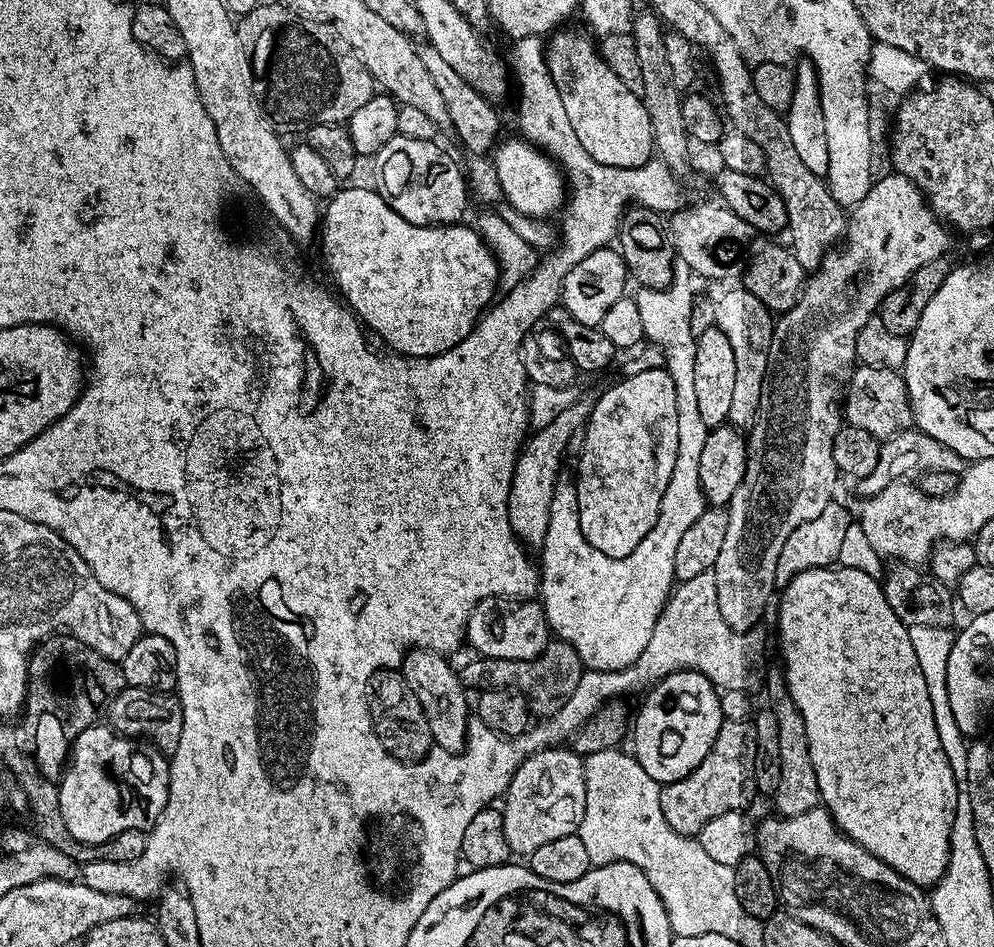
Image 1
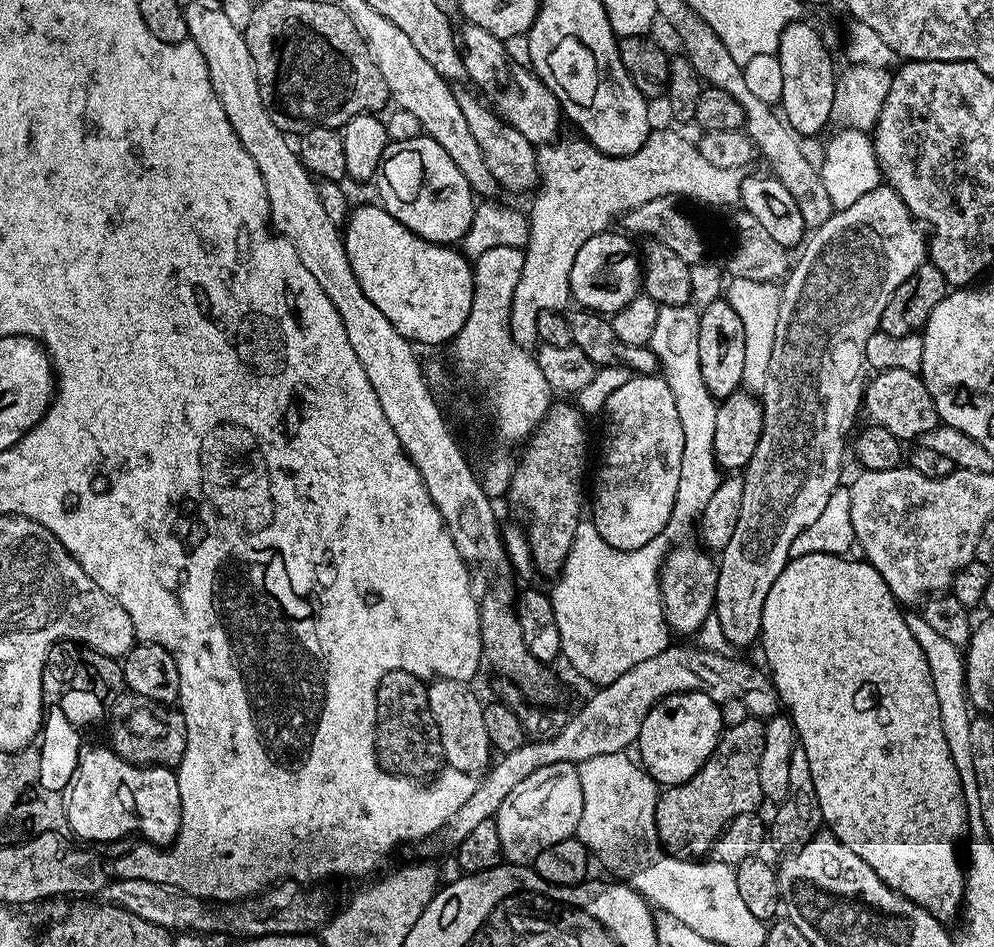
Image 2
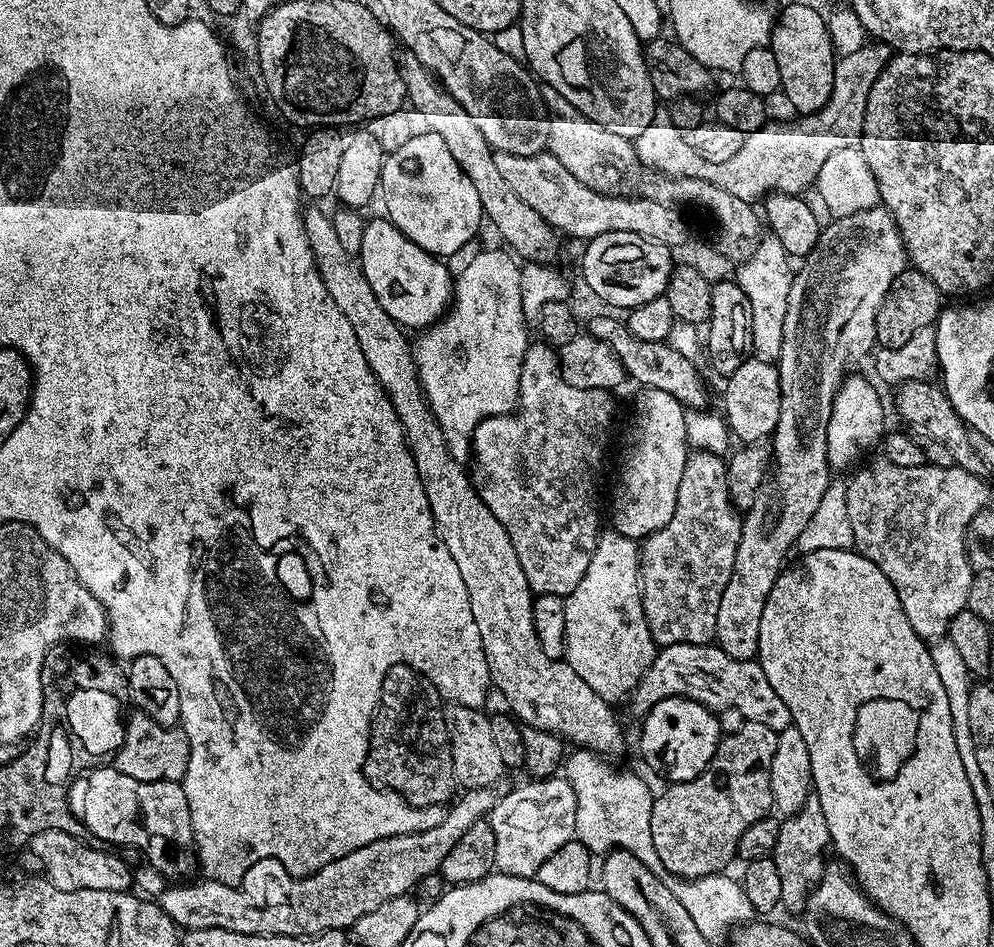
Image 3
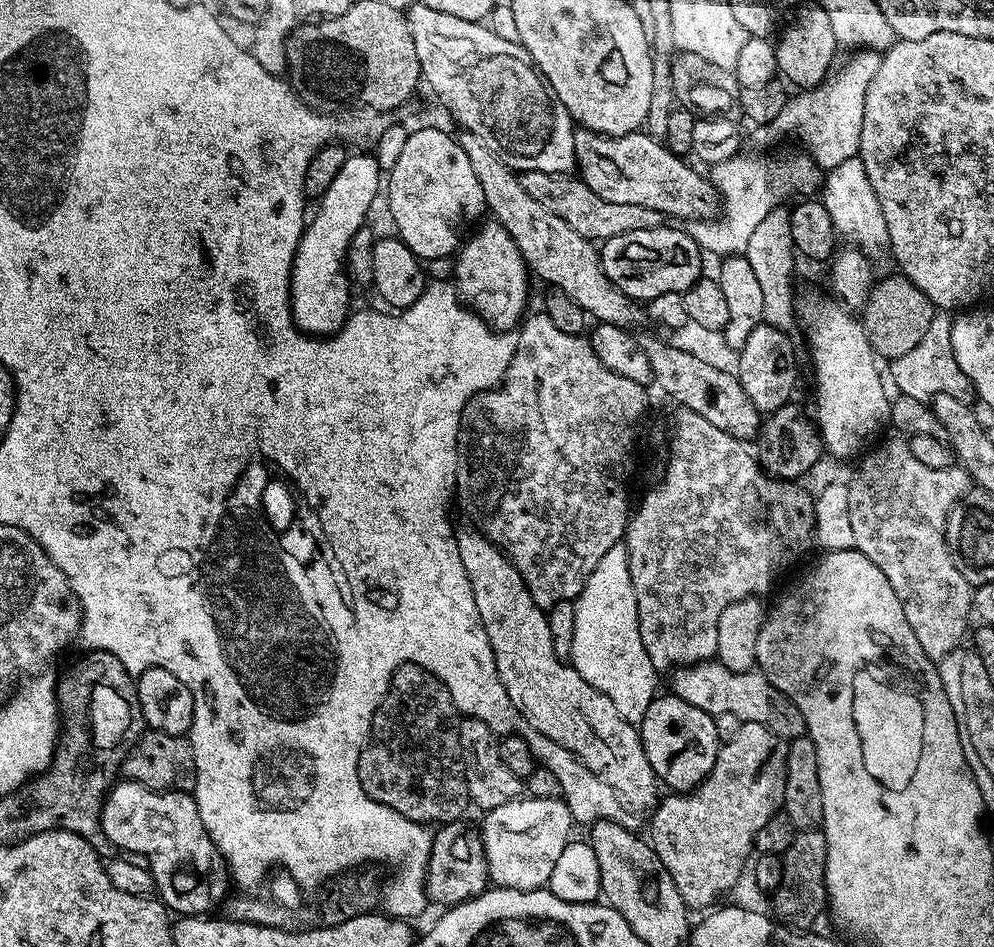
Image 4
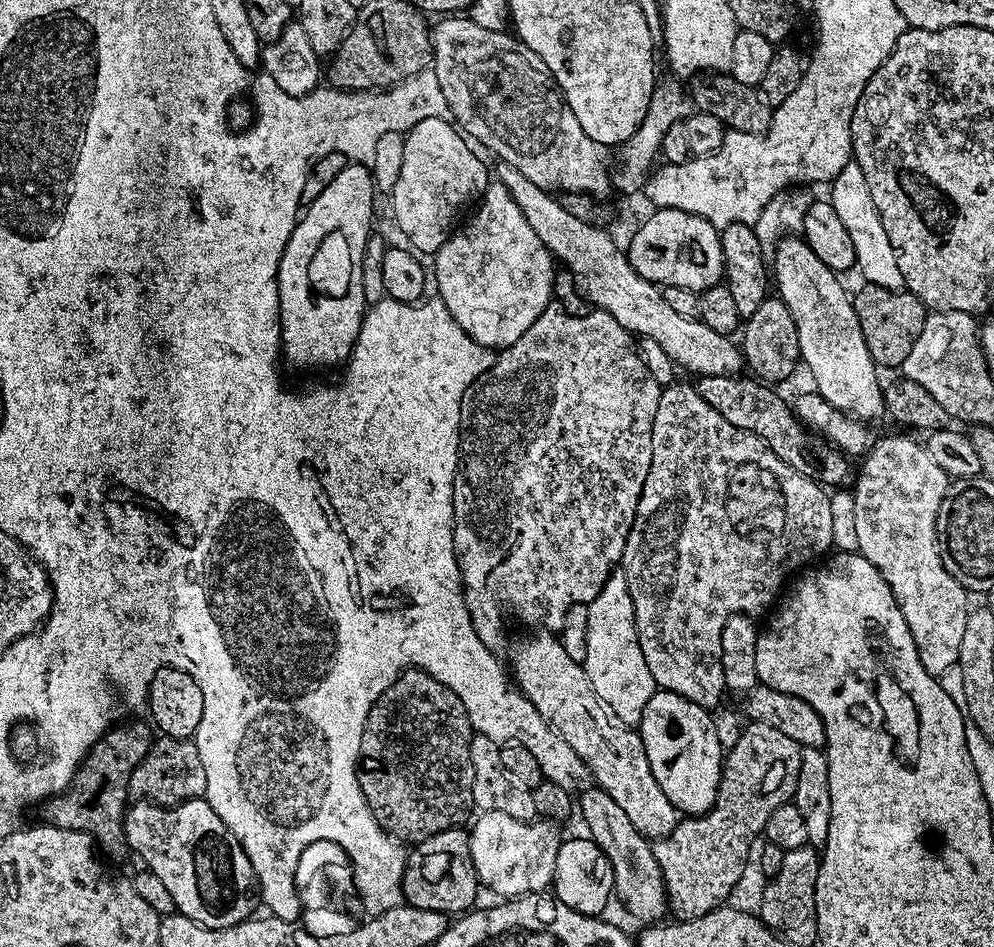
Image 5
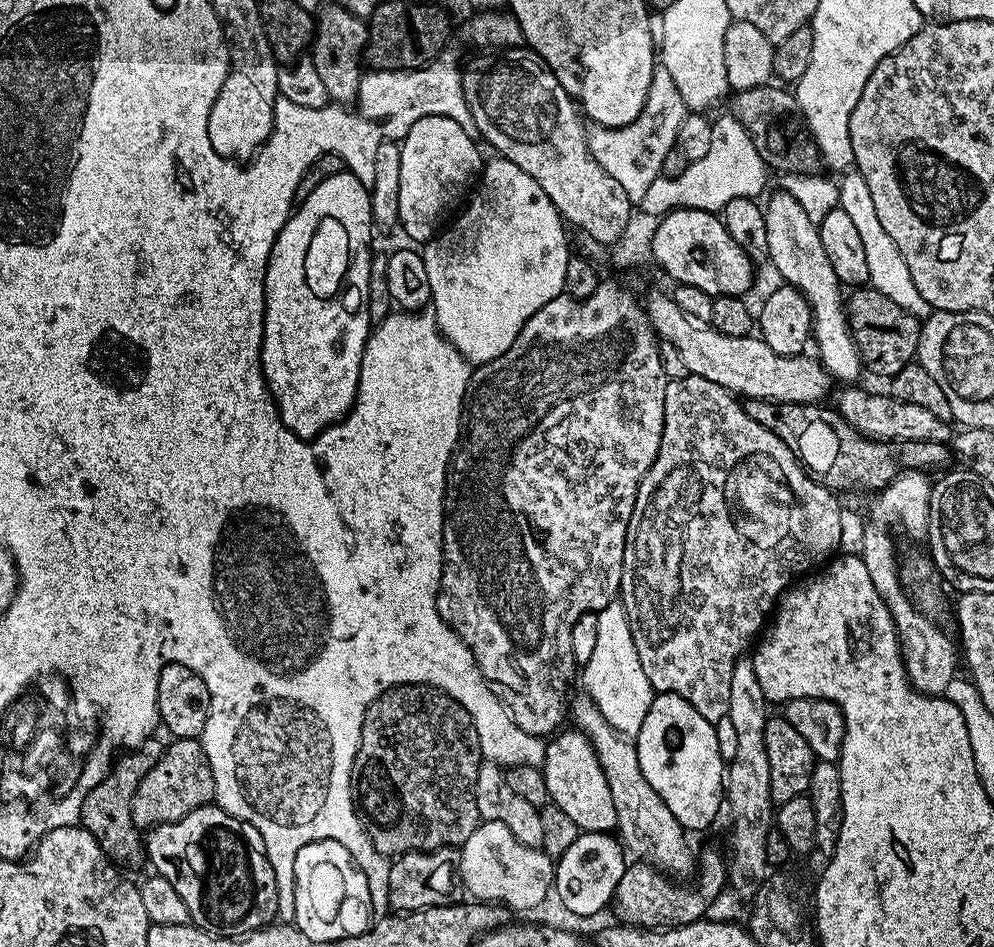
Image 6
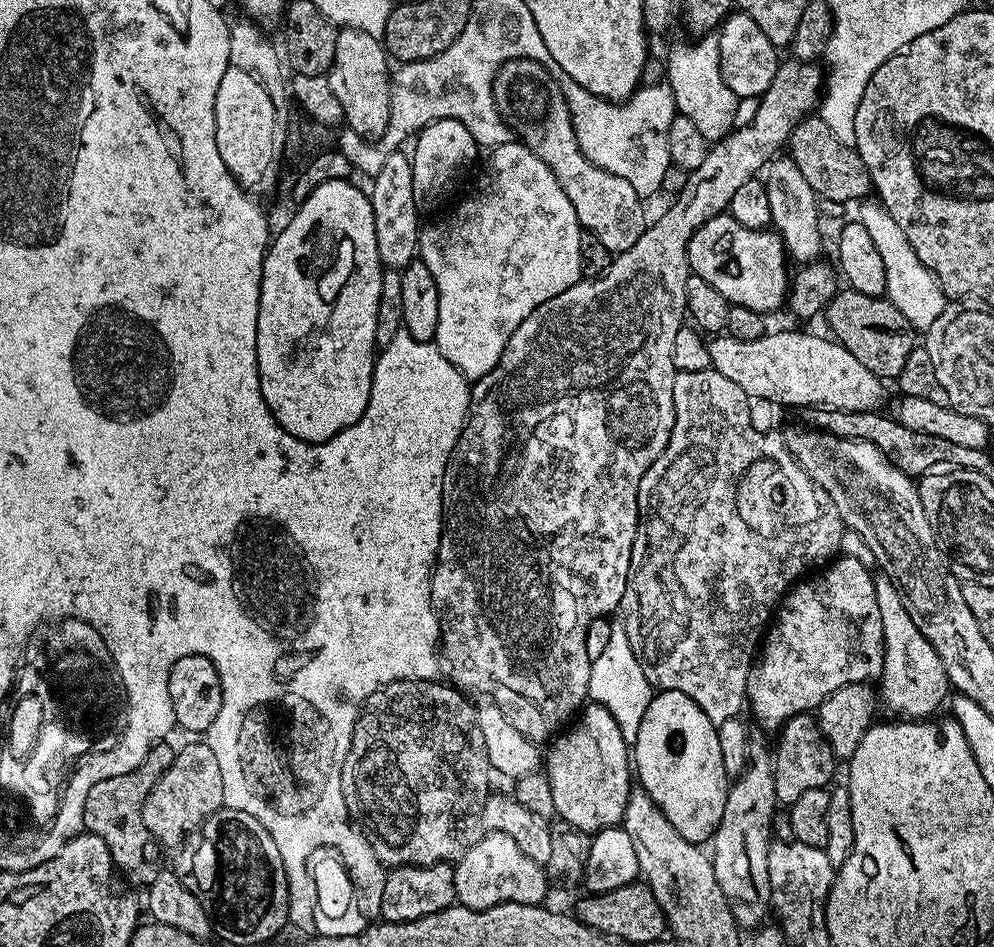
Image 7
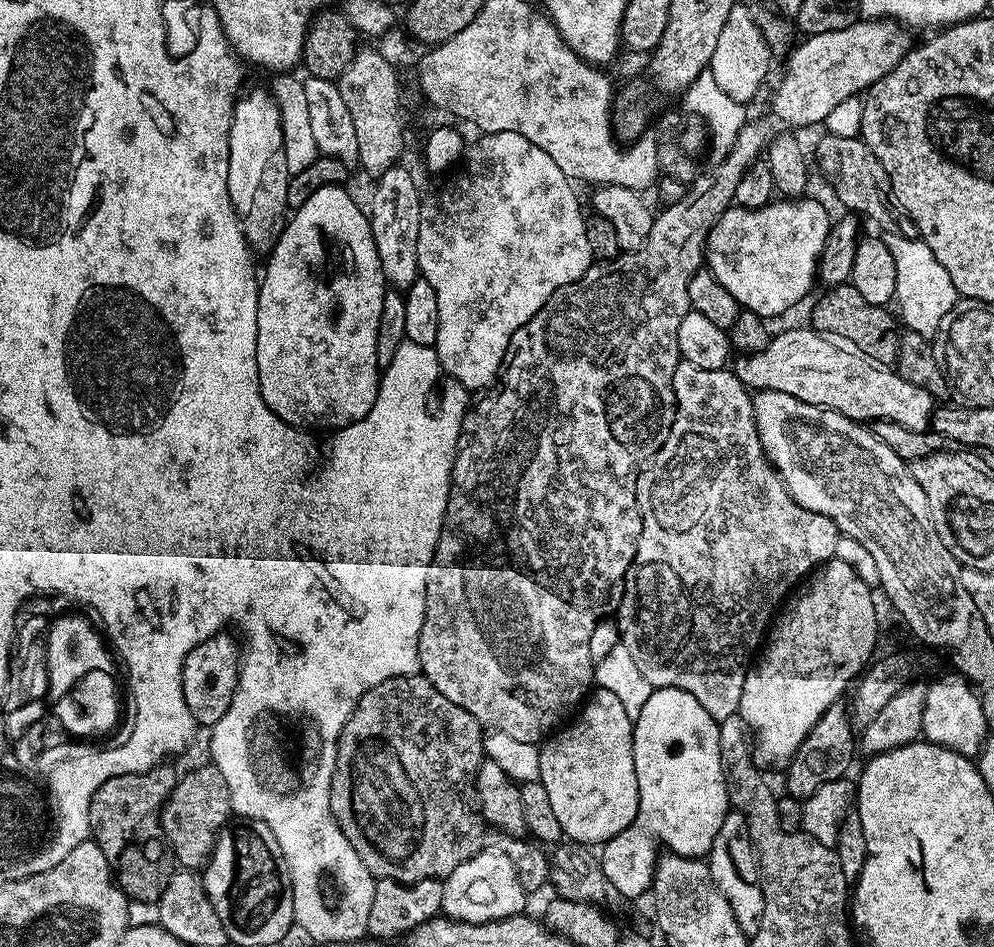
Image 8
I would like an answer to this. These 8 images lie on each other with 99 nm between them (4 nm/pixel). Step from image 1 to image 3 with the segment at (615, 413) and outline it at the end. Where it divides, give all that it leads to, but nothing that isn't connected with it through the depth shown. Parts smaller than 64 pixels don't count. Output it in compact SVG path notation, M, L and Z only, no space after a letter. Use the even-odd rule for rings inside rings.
M646 388L639 394L632 412L632 441L620 464L620 481L612 488L611 524L618 534L637 542L674 518L682 470L690 455L684 405L662 390Z

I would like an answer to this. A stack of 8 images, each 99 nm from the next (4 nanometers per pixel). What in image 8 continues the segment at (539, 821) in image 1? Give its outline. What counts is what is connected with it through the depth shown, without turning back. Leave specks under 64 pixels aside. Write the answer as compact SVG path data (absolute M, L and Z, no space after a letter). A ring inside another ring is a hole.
M482 850L471 856L458 870L454 870L442 883L442 912L449 920L461 920L471 924L481 924L491 920L501 920L507 916L518 916L525 911L526 893L522 882L518 882L518 874L514 870L514 862L506 858L499 850Z

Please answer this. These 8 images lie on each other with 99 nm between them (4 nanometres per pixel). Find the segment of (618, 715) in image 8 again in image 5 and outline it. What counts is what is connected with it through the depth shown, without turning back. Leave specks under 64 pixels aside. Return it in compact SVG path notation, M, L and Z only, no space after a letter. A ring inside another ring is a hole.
M599 786L591 787L578 796L578 816L584 819L584 824L588 827L587 835L606 854L614 870L615 895L618 900L620 896L625 910L634 919L641 920L641 925L655 925L665 919L669 906L664 890L664 876L652 853L652 844L648 837L634 830L634 822L626 818L622 806L618 806L618 802L610 798L610 794L603 792Z

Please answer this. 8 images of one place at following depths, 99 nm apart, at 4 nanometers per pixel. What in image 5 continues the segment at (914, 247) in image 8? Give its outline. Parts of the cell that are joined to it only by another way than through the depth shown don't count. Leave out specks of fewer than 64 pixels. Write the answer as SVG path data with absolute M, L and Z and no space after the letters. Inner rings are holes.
M855 166L842 169L831 182L830 189L832 189L830 202L834 210L838 210L838 218L842 218L842 226L846 226L850 242L854 242L858 272L864 275L863 279L869 284L889 288L892 292L901 291L904 288L902 270L898 270L898 262L894 258L894 246L890 246L890 238L886 238L886 230L882 230L878 210L874 210L874 198L870 198L870 186L866 186L862 170Z

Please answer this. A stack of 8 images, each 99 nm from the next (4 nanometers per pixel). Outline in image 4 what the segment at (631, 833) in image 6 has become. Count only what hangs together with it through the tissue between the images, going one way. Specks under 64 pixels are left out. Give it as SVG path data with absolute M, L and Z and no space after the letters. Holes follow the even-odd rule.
M475 530L456 536L456 554L462 558L462 566L466 566L466 574L470 578L472 604L478 606L486 638L490 638L490 650L494 650L498 678L506 694L510 694L510 702L514 702L524 721L534 730L546 734L546 738L566 746L566 750L574 753L595 776L601 776L629 809L651 809L658 800L658 781L656 771L646 758L646 750L640 740L637 725L626 722L626 718L622 718L622 714L614 710L614 702L610 702L606 694L590 686L590 682L586 682L586 678L582 678L582 674L578 674L571 663L558 659L554 654L545 609L534 602L520 571L512 565L505 553Z

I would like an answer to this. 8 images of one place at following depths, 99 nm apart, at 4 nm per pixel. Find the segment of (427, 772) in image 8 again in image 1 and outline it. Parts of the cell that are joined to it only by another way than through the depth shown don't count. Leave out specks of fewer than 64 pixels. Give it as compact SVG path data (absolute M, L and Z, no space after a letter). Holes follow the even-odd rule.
M396 670L375 672L368 689L368 713L372 719L372 728L382 742L385 753L395 760L415 762L423 760L433 751L430 722L418 702L418 694L406 686L403 675Z

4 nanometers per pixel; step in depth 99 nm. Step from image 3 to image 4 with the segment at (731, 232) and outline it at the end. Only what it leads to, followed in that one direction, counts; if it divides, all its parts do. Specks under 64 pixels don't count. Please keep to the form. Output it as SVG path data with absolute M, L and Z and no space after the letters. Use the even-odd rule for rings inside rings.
M580 130L575 135L574 150L579 179L590 186L598 198L606 198L606 202L626 202L626 206L646 206L650 210L658 210L665 217L677 216L680 222L713 220L721 215L721 196L709 177L704 172L695 172L685 157L676 156L665 143L647 131L631 132L625 136L601 136L599 132Z

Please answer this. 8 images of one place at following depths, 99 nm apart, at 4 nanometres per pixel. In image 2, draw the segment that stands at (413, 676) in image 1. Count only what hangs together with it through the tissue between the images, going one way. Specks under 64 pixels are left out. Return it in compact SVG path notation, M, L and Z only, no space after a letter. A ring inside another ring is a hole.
M433 679L428 684L428 705L434 726L438 726L438 738L442 738L444 764L459 772L480 774L489 767L494 749L490 738L486 738L486 725L482 718L484 704L468 688L471 687L463 680Z

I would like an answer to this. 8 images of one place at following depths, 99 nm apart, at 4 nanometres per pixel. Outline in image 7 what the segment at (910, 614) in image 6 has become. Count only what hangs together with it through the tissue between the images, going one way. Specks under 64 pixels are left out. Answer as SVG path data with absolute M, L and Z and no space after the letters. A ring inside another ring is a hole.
M880 574L875 577L875 581L878 614L882 618L882 638L884 639L884 670L878 677L879 699L882 704L885 704L893 712L893 717L896 718L927 720L935 717L939 713L936 711L939 710L940 703L944 699L946 699L945 701L949 699L950 685L946 674L946 666L942 666L942 658L938 658L938 652L934 650L934 646L930 646L930 642L926 642L926 634L922 634L922 630L918 630L918 626L914 626L914 618L910 618L902 598L890 582L890 578Z

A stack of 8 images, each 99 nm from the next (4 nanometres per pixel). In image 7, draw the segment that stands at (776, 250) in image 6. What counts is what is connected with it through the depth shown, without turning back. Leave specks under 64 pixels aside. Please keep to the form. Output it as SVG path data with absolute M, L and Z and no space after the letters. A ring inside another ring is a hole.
M789 158L780 159L773 159L766 168L766 183L772 215L771 227L780 233L780 238L784 241L785 253L793 261L794 259L802 260L798 262L815 261L821 255L820 220L822 221L822 212L818 207L817 194L810 188L794 161Z

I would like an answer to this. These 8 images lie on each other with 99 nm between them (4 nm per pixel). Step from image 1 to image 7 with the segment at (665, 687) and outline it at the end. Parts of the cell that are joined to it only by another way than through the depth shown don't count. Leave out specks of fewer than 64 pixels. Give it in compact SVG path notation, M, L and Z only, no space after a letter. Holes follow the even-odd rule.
M663 690L657 691L653 695L650 706L646 706L646 714L642 718L642 726L638 726L638 738L634 745L634 772L638 777L639 787L643 788L646 794L650 794L652 801L662 810L662 814L666 814L666 818L670 820L670 826L674 826L674 830L678 830L678 834L682 834L682 838L686 838L686 842L691 844L703 845L705 842L711 841L712 835L716 832L718 822L722 822L722 810L726 810L730 777L728 777L726 770L722 766L722 746L718 746L716 729L717 725L712 724L710 718L706 718L706 714L689 696L681 692L665 692Z

